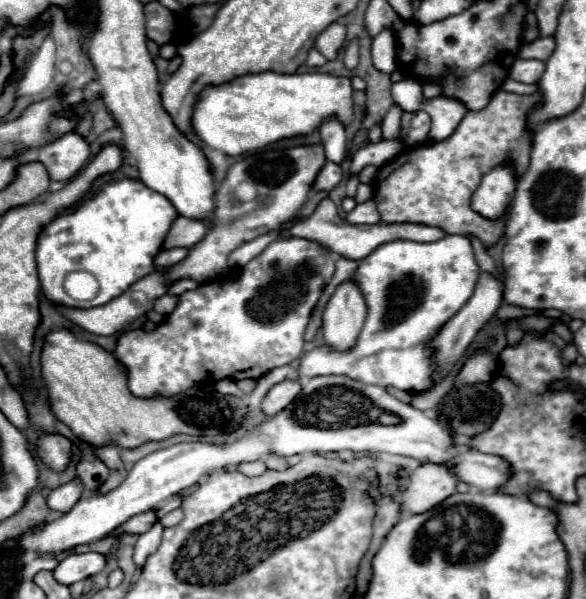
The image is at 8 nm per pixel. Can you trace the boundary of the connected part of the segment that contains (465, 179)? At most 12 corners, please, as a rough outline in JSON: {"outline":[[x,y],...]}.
{"outline":[[499,90],[449,138],[379,168],[385,224],[497,244],[509,214],[471,208],[481,178],[525,174],[541,92]]}

